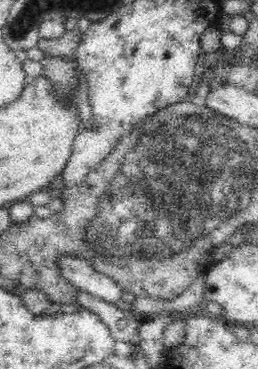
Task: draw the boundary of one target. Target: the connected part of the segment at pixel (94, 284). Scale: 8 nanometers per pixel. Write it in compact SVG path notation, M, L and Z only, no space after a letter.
M61 255L56 260L56 264L59 268L58 280L64 281L72 290L87 292L111 304L122 302L122 295L125 291L110 276L95 270L95 267L87 259L75 255Z

